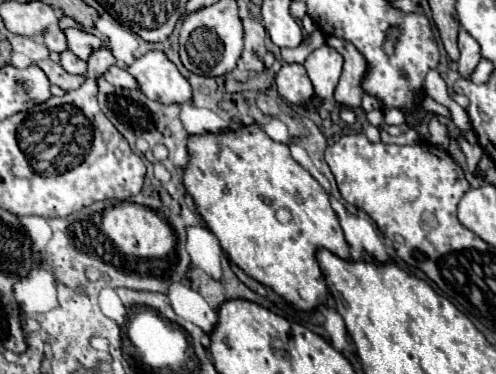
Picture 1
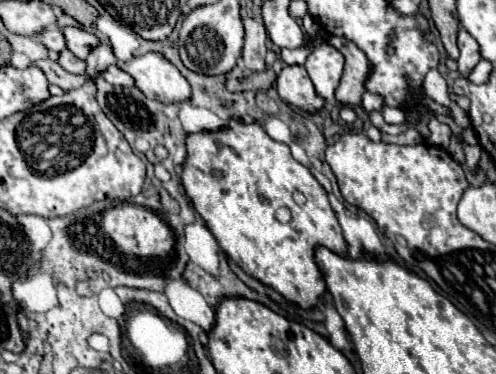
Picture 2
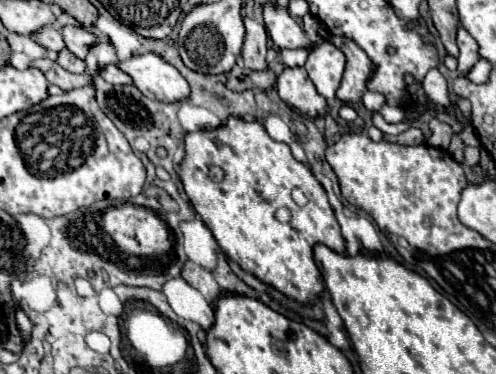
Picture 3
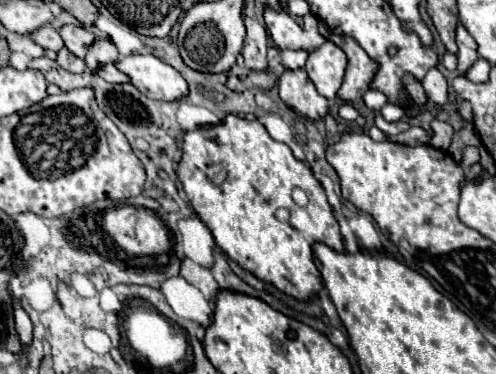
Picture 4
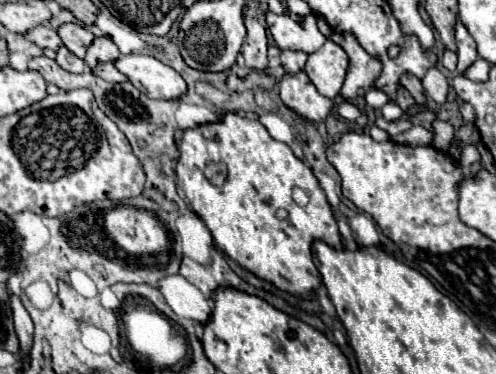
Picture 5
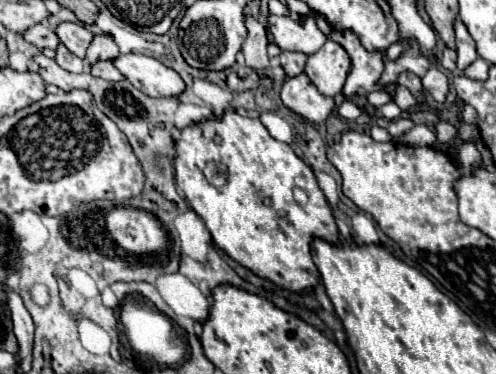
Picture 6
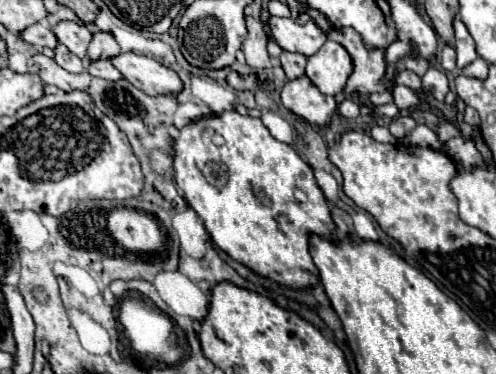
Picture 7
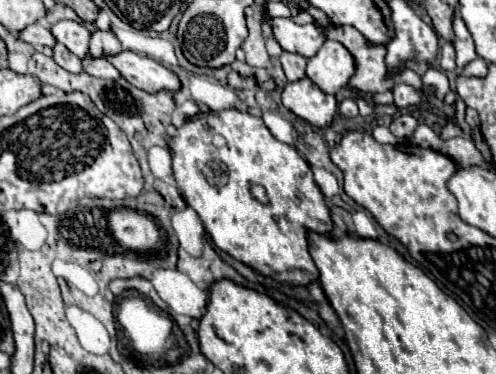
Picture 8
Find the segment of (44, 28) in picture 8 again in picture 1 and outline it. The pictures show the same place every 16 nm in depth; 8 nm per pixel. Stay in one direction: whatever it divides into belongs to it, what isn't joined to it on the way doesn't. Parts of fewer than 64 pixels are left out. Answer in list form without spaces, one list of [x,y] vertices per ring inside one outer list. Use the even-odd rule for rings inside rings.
[[[50,28],[44,36],[42,36],[42,40],[44,40],[44,44],[52,50],[52,52],[58,52],[58,54],[62,54],[64,50],[68,50],[68,42],[66,42],[66,36],[64,36],[64,32],[62,32],[62,28]]]

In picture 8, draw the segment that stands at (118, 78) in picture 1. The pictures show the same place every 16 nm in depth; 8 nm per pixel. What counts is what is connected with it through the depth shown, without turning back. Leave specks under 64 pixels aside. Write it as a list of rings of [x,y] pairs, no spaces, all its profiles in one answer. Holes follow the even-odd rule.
[[[86,56],[82,60],[82,64],[90,76],[98,76],[98,78],[106,78],[106,80],[118,80],[120,78],[120,72],[108,60],[92,60]]]

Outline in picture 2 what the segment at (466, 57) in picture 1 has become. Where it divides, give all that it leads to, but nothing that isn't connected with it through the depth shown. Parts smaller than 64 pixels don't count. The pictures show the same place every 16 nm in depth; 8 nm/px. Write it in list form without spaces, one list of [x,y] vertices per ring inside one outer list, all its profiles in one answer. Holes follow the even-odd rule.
[[[460,28],[460,32],[458,32],[458,48],[460,48],[458,72],[466,78],[480,60],[480,46],[464,28]]]

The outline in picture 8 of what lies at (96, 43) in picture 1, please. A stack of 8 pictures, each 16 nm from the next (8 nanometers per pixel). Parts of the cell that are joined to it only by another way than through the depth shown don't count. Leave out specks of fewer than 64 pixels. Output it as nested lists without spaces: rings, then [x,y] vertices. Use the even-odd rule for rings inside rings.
[[[60,20],[52,28],[52,34],[58,42],[62,42],[70,52],[74,52],[78,58],[84,58],[88,54],[88,42],[90,42],[90,30],[78,22]]]

